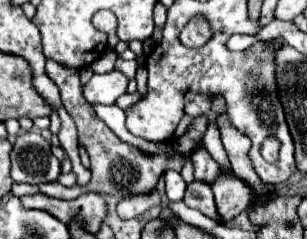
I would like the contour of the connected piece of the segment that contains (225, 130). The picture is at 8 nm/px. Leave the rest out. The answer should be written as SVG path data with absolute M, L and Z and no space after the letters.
M228 114L218 116L218 128L220 128L220 134L222 134L224 150L228 154L230 164L232 164L232 170L238 172L238 176L242 176L242 180L246 180L248 184L262 188L262 182L256 176L252 162L248 157L248 152L252 146L250 138L246 134L242 134L238 128L232 128Z

